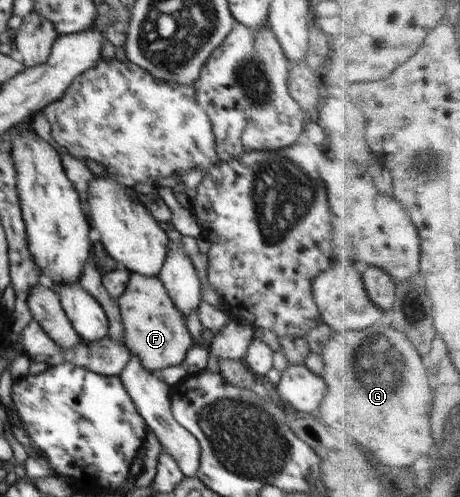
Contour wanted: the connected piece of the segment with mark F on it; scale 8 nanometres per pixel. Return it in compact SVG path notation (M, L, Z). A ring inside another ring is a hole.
M131 273L129 285L117 303L123 317L127 349L141 360L145 369L157 372L164 367L182 365L187 350L195 343L182 313L175 307L158 276Z

